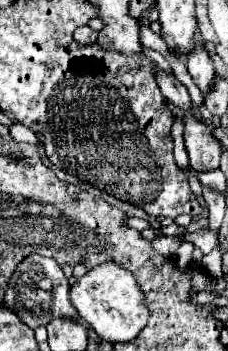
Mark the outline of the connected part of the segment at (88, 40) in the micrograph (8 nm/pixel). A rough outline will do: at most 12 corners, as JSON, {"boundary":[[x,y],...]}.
{"boundary":[[85,24],[73,32],[79,44],[95,44],[97,32]]}

